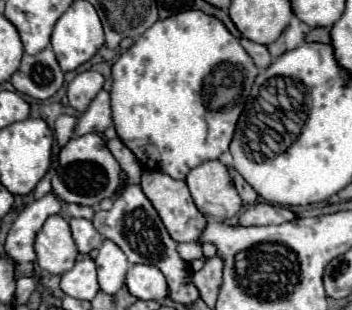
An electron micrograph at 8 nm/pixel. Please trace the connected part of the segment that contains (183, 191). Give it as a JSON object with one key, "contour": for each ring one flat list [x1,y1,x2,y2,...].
{"contour":[[146,170,142,176,142,190,148,196,148,200,154,200,154,208,158,210,168,234,172,240,176,242,196,242,196,236,200,236,200,232,206,226,206,218,200,214,200,210,196,208,188,186,184,180,174,180,164,172,156,172,156,170]]}

